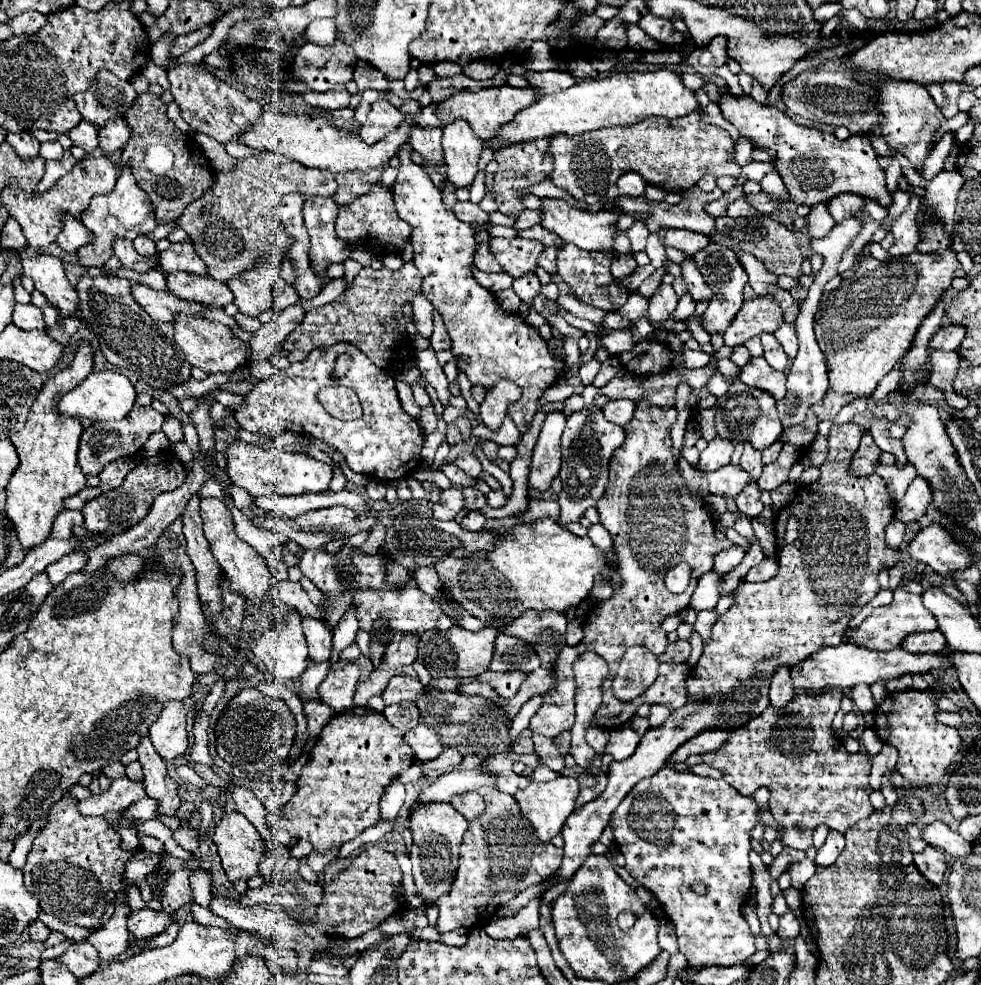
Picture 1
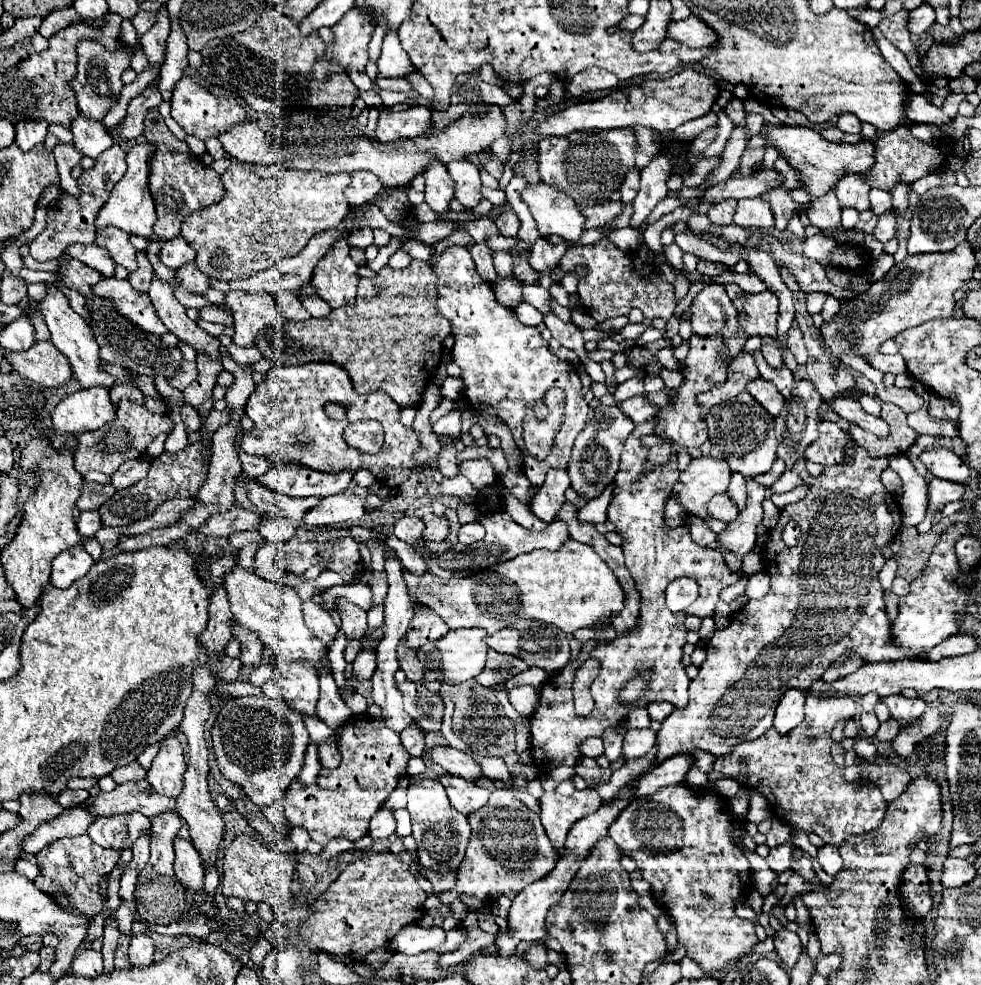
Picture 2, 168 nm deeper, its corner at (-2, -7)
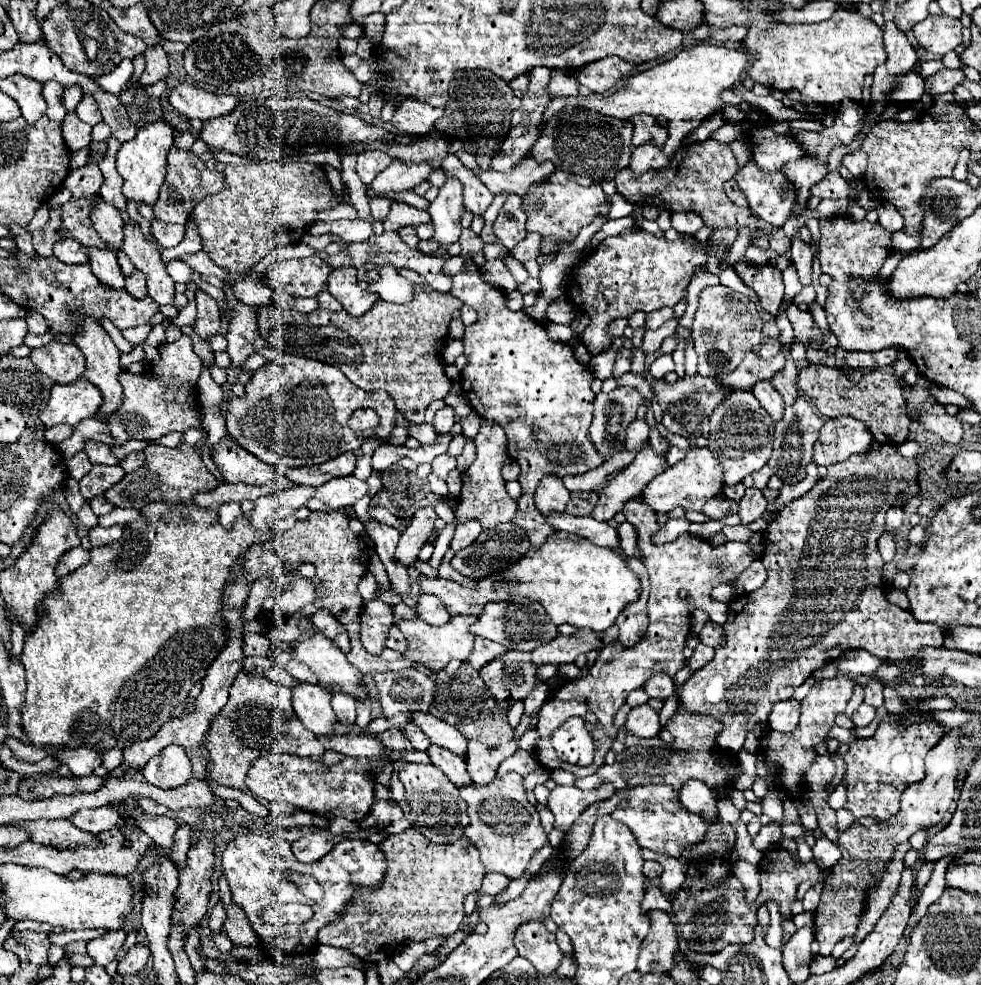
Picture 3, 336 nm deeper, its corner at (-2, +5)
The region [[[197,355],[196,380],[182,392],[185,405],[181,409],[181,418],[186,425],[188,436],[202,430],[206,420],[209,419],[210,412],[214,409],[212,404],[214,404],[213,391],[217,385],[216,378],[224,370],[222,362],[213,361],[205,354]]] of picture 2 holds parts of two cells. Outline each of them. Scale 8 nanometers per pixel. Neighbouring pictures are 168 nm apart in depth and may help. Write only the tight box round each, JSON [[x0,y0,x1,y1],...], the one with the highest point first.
[[182,354,223,427],[181,404,203,436]]

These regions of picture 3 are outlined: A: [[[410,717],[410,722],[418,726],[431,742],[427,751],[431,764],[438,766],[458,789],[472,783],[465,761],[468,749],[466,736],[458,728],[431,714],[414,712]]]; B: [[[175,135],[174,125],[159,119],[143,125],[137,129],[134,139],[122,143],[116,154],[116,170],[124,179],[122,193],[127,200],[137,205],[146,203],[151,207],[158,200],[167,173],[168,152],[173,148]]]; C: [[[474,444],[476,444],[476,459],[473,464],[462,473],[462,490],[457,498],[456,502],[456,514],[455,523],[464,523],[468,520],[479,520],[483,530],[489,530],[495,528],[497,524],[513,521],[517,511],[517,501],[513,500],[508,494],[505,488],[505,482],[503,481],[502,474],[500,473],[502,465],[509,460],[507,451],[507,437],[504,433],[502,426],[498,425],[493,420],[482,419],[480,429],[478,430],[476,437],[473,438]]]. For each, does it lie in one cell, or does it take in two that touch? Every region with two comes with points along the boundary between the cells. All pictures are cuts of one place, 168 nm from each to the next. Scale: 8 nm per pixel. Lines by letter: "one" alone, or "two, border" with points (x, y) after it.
A: two, border (431, 743), (441, 745), (464, 759)
B: one
C: one

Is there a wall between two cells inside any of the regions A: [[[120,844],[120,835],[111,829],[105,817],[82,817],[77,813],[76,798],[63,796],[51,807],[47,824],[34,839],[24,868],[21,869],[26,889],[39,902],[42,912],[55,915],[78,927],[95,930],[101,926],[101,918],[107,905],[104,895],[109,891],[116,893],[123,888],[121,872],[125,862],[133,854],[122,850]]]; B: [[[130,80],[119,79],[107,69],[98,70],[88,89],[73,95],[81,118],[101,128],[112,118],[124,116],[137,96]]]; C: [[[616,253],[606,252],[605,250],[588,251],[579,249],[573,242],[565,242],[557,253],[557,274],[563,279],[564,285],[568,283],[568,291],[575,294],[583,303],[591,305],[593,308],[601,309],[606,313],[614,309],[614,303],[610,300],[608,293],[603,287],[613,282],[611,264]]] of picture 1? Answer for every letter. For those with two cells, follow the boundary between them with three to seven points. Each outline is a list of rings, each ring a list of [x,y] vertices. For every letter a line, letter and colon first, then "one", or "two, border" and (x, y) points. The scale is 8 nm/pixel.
A: one
B: one
C: one

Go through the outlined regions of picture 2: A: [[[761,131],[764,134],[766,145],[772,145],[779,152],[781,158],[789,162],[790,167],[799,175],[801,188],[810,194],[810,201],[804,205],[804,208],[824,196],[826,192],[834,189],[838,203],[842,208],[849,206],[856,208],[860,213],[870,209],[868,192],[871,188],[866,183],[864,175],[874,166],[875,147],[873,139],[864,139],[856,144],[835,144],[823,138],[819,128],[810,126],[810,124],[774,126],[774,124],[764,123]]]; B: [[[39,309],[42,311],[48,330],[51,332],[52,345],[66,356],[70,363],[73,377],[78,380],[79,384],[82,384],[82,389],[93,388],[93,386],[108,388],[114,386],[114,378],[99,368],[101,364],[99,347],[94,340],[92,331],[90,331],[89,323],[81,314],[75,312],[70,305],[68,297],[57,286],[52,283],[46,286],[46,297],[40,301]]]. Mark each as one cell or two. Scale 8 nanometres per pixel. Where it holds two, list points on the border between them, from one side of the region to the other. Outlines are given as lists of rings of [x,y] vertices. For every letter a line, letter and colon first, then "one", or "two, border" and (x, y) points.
A: two, border (863, 175), (855, 172), (844, 175), (834, 185), (834, 188)
B: one

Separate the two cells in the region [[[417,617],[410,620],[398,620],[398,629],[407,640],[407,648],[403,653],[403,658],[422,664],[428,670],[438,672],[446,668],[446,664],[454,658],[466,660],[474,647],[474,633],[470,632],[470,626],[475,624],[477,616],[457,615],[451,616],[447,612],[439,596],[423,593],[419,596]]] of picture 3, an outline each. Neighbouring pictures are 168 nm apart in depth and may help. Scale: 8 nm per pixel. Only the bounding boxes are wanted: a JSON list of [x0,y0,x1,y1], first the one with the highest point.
[[417,593,452,626],[398,615,477,672]]

